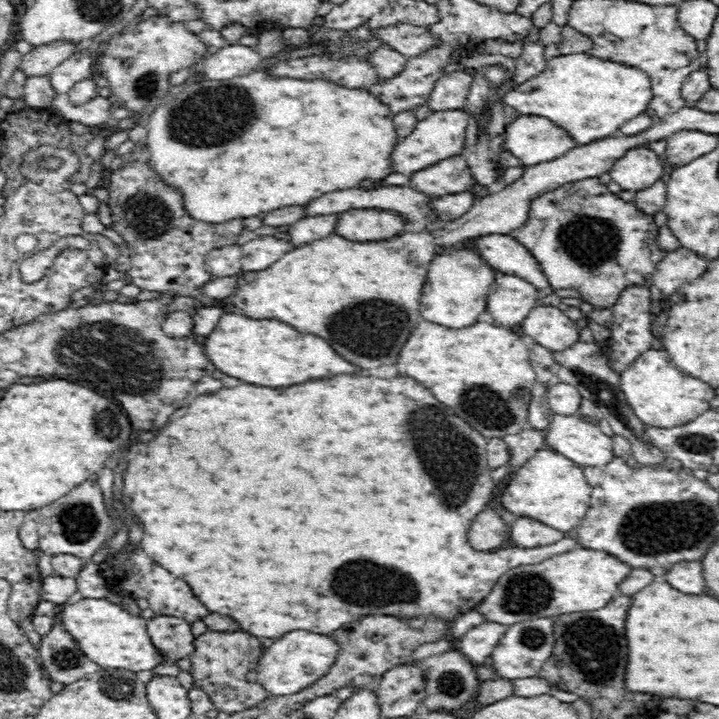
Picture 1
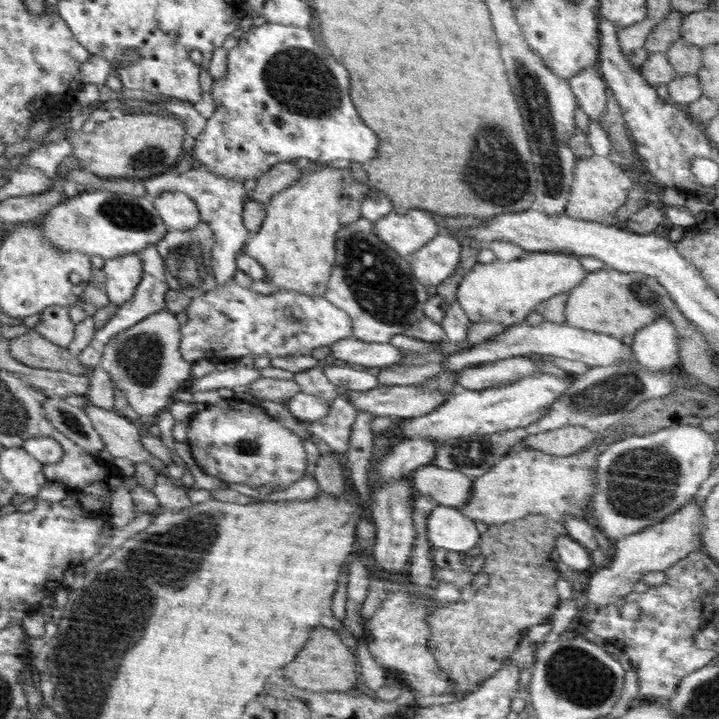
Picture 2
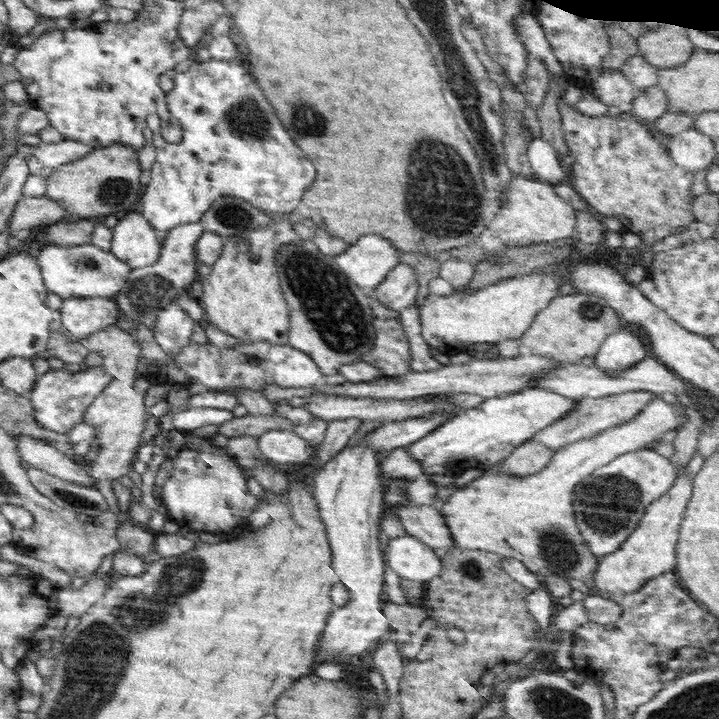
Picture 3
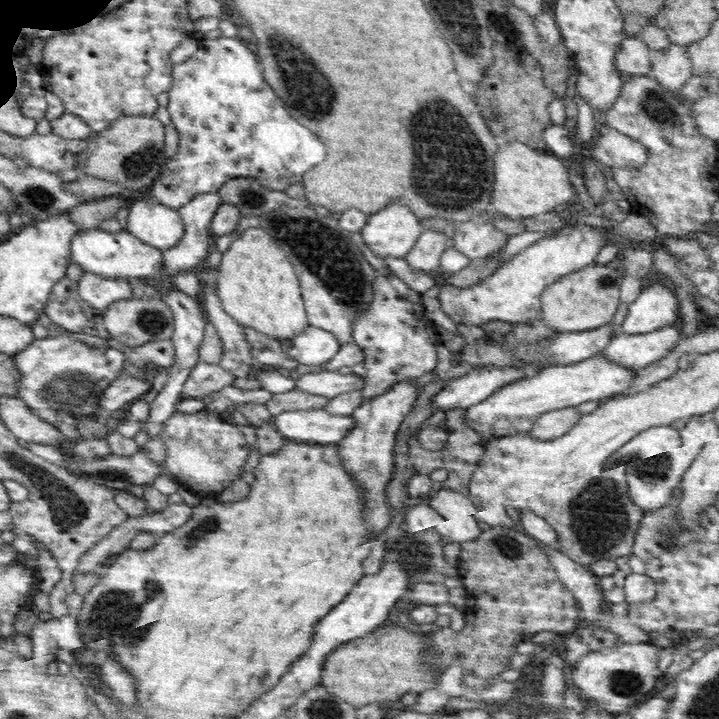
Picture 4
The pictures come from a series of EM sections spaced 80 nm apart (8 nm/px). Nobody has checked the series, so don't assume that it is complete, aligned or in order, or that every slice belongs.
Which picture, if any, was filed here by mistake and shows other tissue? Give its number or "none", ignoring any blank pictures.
1

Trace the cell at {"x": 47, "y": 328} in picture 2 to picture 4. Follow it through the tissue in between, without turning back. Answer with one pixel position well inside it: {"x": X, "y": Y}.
{"x": 5, "y": 334}

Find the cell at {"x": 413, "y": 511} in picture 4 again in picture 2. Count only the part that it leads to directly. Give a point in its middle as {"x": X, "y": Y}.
{"x": 449, "y": 529}

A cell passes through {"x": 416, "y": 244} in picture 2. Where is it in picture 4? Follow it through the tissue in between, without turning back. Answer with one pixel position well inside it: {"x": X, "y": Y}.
{"x": 392, "y": 233}

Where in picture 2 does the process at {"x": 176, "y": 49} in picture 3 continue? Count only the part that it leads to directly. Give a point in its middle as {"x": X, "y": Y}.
{"x": 163, "y": 19}

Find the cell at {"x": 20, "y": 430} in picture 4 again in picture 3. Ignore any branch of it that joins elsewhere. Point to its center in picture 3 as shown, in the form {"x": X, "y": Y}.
{"x": 39, "y": 455}

